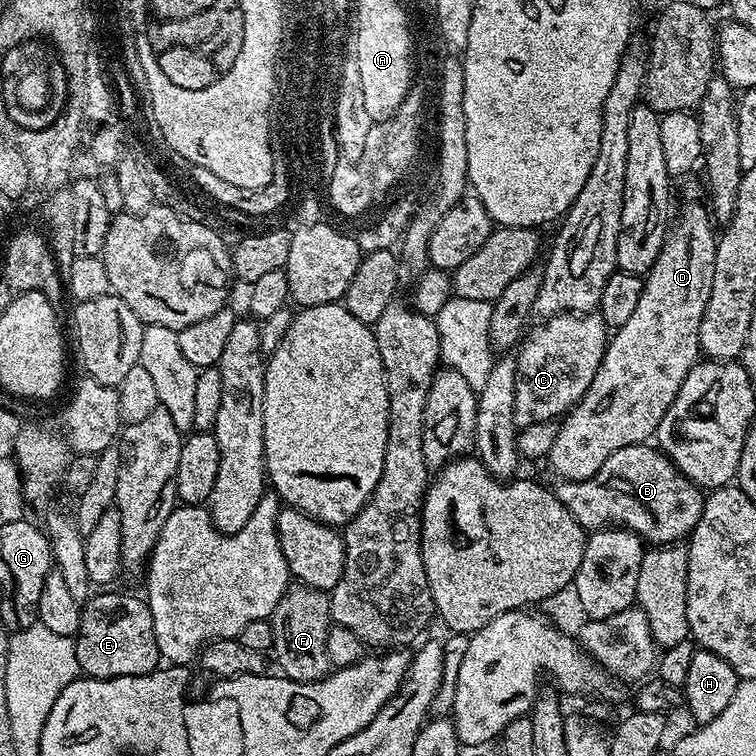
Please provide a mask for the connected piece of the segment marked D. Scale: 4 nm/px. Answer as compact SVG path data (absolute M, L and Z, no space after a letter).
M688 204L681 210L680 221L671 225L654 266L644 276L642 299L634 314L626 321L626 326L611 333L594 382L590 382L584 397L563 417L558 438L554 438L554 446L550 446L546 463L557 472L560 480L590 478L602 470L610 454L618 454L618 450L626 446L643 444L655 437L656 427L662 422L666 410L670 410L670 402L674 402L682 382L686 382L686 374L690 374L702 356L700 327L702 314L706 314L706 302L710 302L710 282L714 282L717 239L717 229L705 205L703 208L700 204Z

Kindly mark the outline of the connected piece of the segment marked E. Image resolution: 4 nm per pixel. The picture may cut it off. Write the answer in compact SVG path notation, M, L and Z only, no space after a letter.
M100 590L89 596L80 610L80 625L74 637L78 666L85 677L93 680L109 680L123 676L145 676L161 667L162 657L154 638L154 618L150 614L147 599L131 596L128 592Z

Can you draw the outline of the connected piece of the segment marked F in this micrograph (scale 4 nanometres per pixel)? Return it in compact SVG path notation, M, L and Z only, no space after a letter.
M291 585L279 599L270 619L274 630L274 660L276 656L279 671L285 677L308 684L329 675L332 667L326 652L326 640L333 621L329 593L308 585Z

